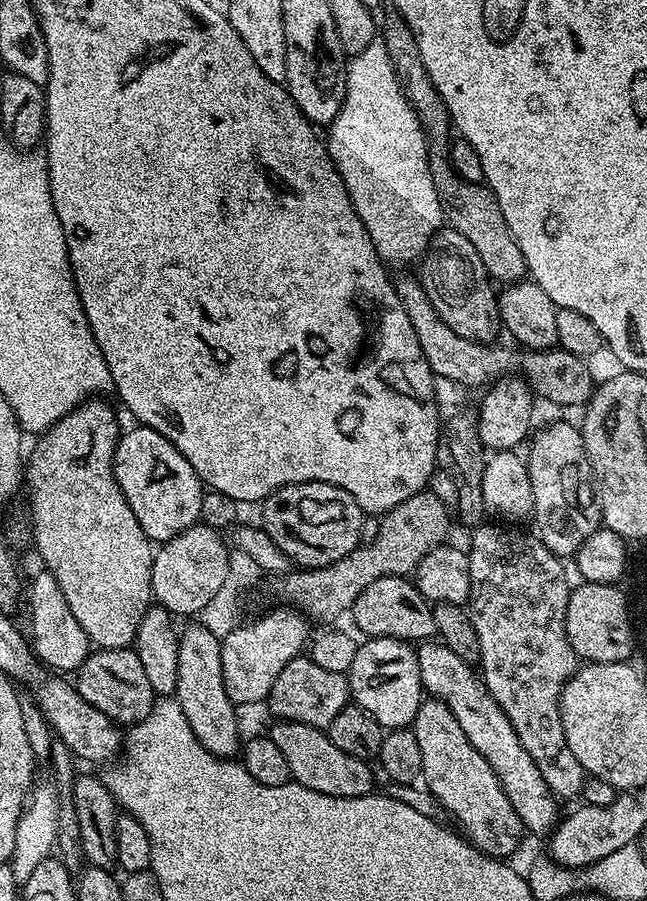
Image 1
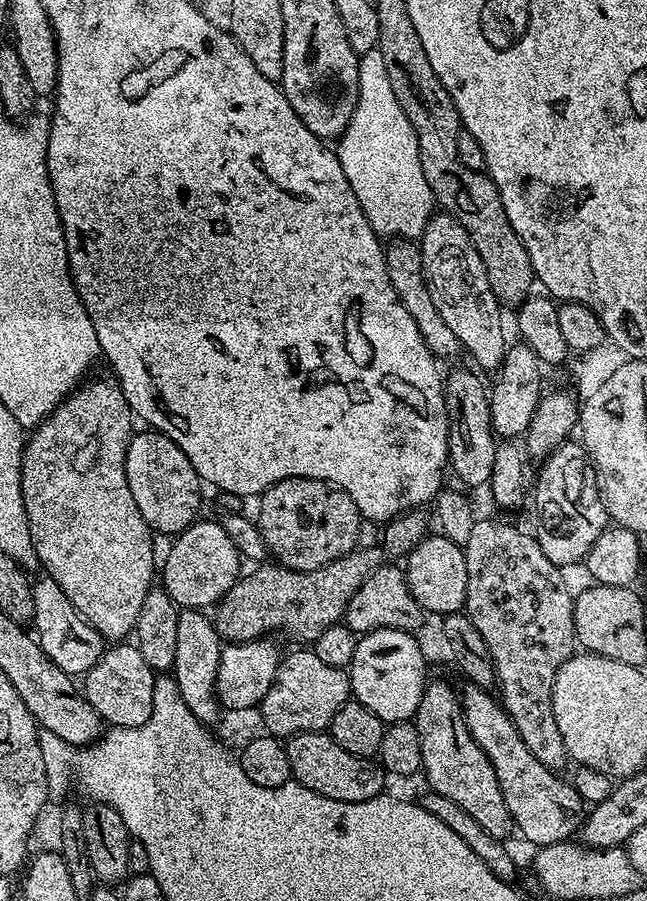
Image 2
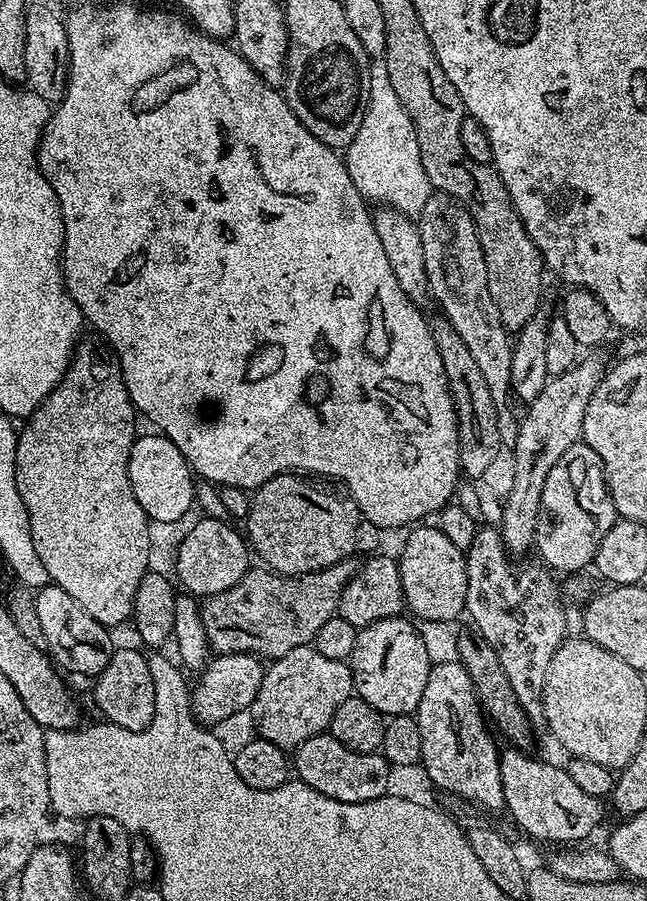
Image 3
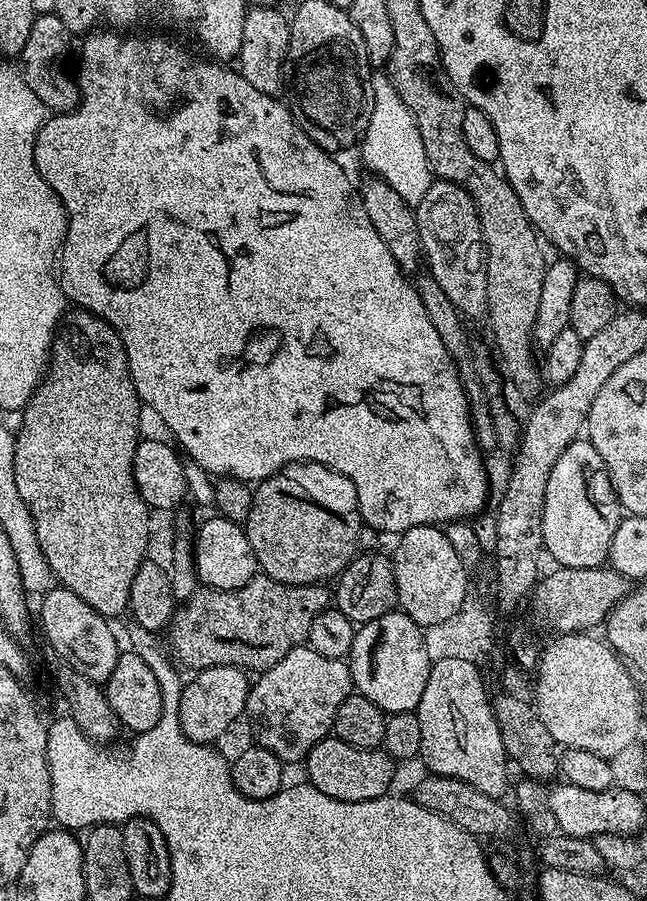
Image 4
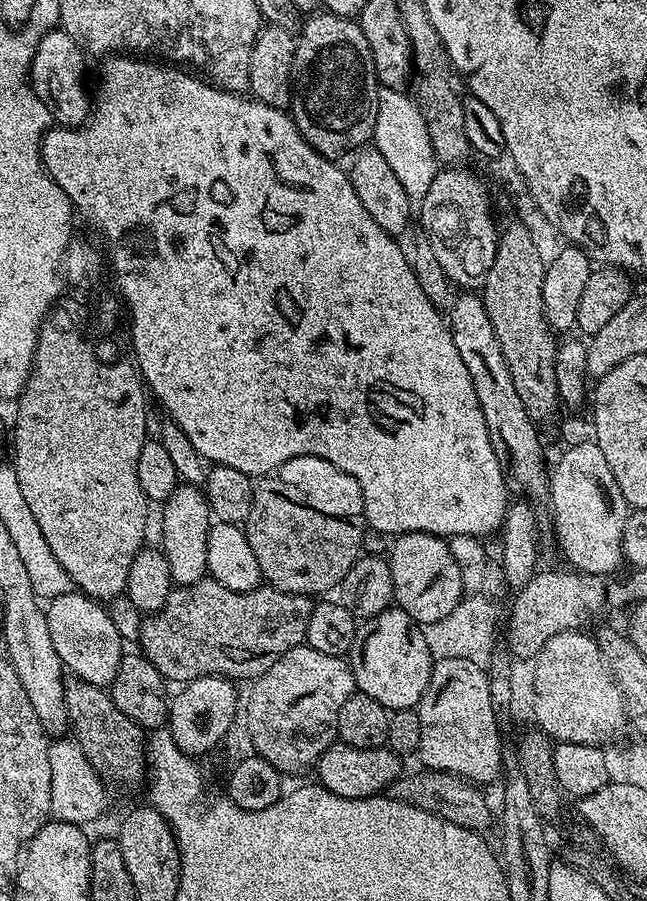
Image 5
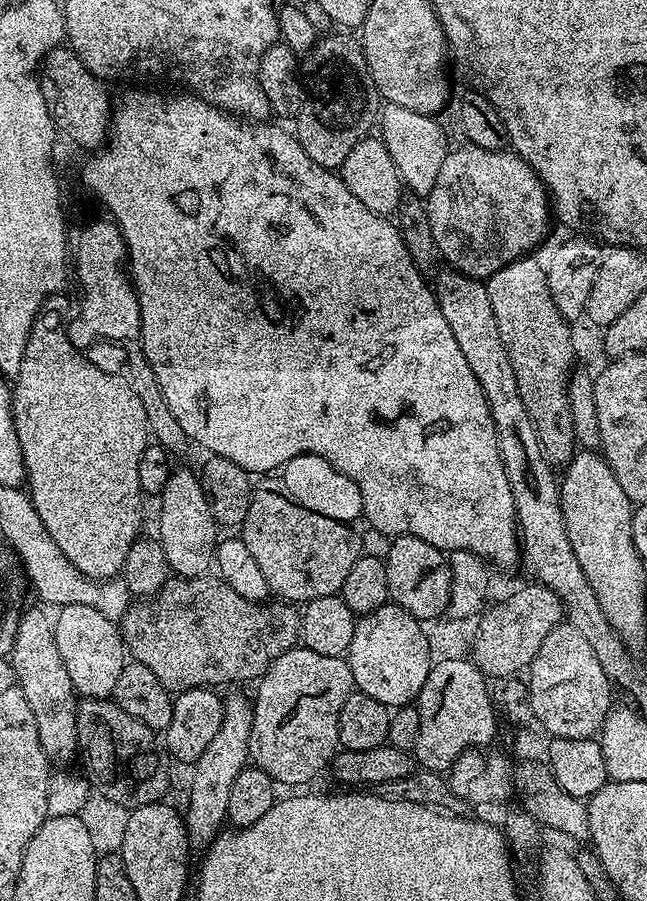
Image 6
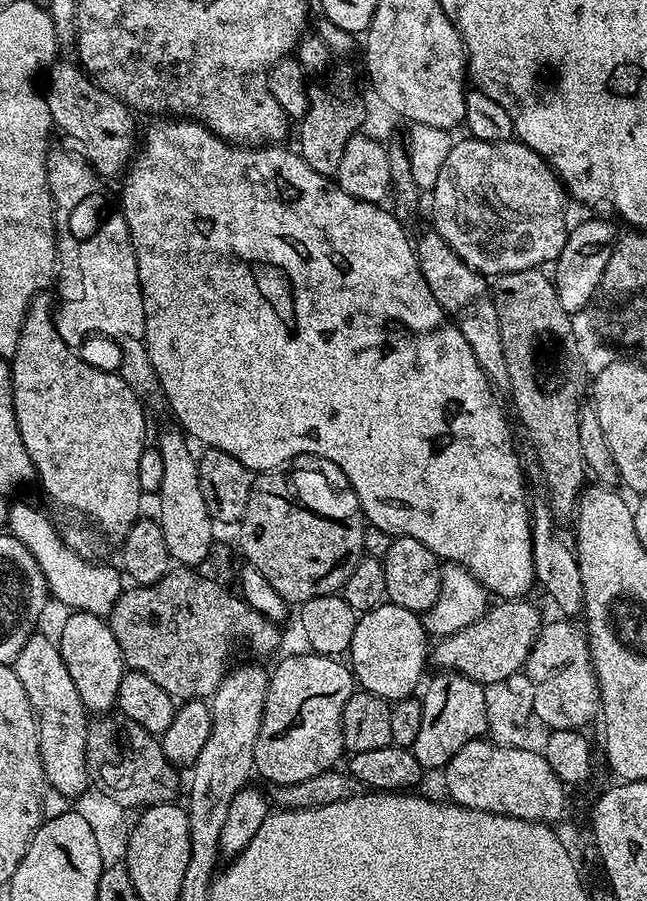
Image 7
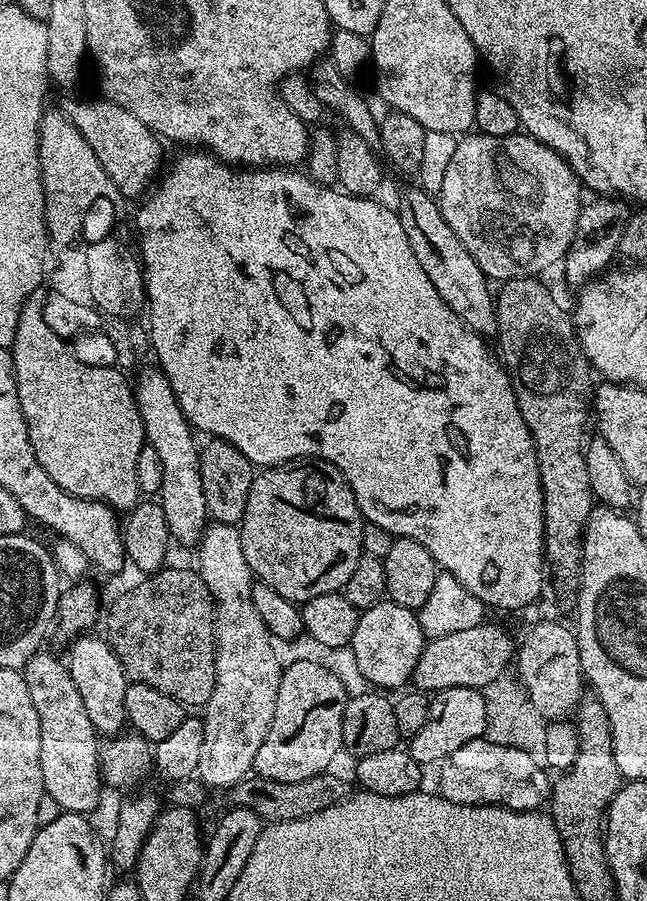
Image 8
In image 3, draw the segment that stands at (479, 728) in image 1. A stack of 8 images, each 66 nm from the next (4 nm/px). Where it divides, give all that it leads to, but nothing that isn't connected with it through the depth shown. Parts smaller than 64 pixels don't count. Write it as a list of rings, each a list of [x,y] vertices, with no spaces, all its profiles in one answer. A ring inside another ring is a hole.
[[[508,746],[501,751],[500,769],[502,770],[502,794],[504,795],[504,808],[512,815],[511,823],[520,832],[533,836],[536,840],[557,840],[560,846],[568,846],[573,842],[584,842],[588,835],[600,824],[604,816],[601,797],[586,794],[570,778],[567,767],[555,768],[544,760],[535,760],[527,751]]]

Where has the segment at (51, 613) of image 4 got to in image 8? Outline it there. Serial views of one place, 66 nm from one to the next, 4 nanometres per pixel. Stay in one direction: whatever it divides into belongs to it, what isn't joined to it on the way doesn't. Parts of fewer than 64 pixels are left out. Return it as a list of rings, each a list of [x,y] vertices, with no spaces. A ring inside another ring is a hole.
[[[81,635],[73,643],[77,644],[69,650],[68,656],[66,655],[68,672],[74,678],[74,686],[78,686],[78,694],[82,694],[86,714],[96,727],[97,733],[104,738],[116,737],[125,731],[128,724],[126,690],[130,681],[107,639],[103,635],[92,635]]]

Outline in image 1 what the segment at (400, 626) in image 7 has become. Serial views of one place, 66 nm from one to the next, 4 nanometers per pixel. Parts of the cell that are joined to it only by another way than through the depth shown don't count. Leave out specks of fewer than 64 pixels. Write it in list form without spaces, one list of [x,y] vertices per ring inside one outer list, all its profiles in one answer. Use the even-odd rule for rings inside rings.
[[[365,639],[354,654],[354,666],[346,673],[351,699],[386,730],[408,728],[422,703],[416,648],[407,640]]]

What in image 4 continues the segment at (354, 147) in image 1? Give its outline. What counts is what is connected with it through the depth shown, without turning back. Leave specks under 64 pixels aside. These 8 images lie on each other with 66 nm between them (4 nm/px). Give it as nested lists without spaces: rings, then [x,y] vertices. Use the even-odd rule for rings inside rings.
[[[387,74],[373,75],[374,110],[370,114],[370,122],[364,131],[364,138],[358,145],[358,153],[364,159],[373,177],[385,180],[410,205],[417,205],[426,198],[426,190],[430,190],[434,179],[432,167],[428,165],[426,149],[422,146],[422,134],[418,134],[418,126],[406,110],[406,102],[398,98],[398,90],[392,85],[392,77]]]

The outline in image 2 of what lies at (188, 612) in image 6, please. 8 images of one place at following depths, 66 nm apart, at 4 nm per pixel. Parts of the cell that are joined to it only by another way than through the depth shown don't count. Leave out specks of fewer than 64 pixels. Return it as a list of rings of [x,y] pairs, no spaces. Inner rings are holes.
[[[380,546],[374,548],[355,547],[342,558],[338,558],[334,562],[326,562],[326,566],[322,566],[318,570],[299,572],[285,568],[282,564],[264,562],[253,567],[256,568],[253,572],[245,571],[236,581],[236,585],[224,595],[223,600],[215,605],[214,623],[221,641],[241,644],[247,640],[259,640],[276,634],[272,632],[285,632],[292,640],[305,640],[305,642],[316,640],[318,634],[322,634],[322,630],[330,630],[330,626],[343,621],[346,606],[350,602],[350,598],[354,598],[354,590],[358,590],[358,586],[362,586],[362,582],[366,582],[366,578],[370,578],[374,569],[385,563],[386,556],[382,549],[383,547]]]

